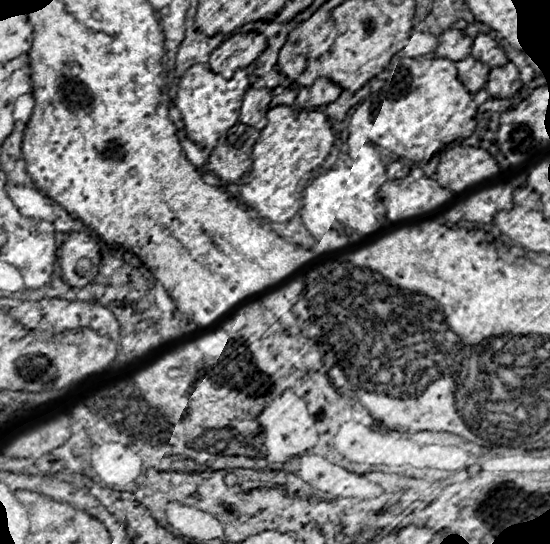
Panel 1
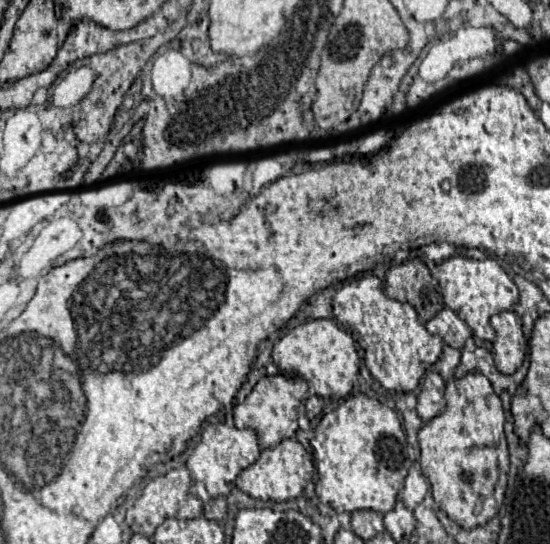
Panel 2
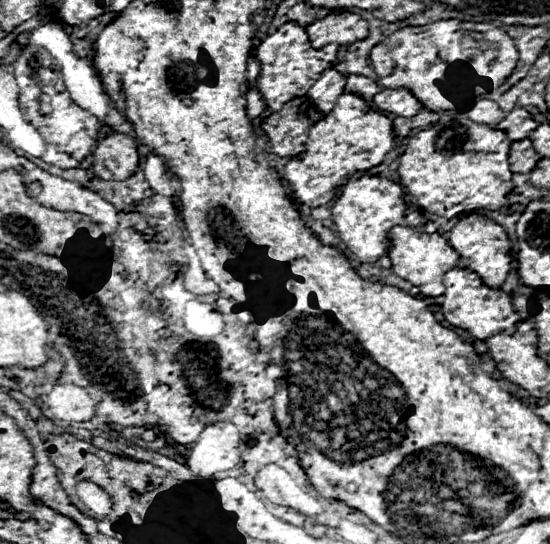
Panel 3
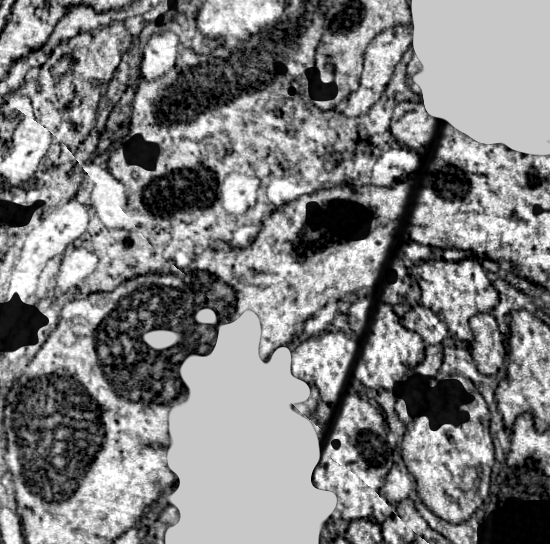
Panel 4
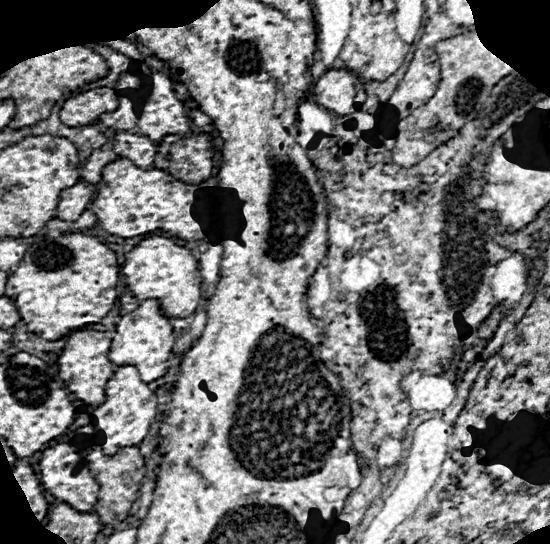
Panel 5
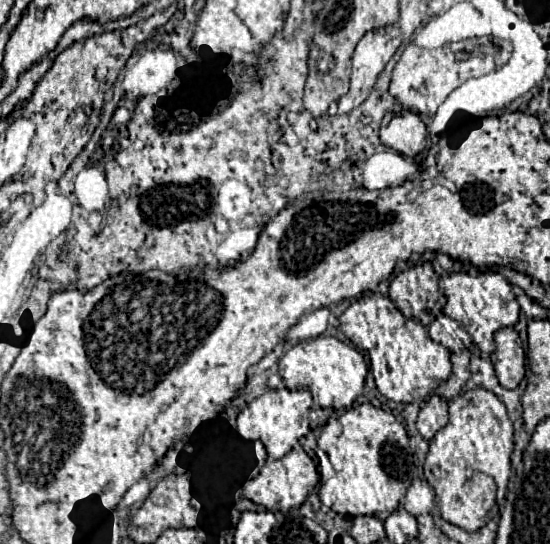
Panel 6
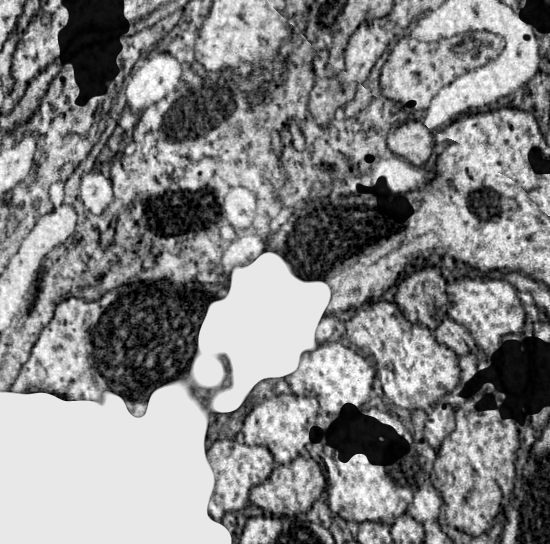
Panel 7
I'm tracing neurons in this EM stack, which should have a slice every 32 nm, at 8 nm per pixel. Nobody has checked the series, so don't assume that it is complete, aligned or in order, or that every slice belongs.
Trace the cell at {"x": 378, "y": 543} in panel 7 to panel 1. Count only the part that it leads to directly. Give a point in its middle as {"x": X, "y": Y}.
{"x": 473, "y": 73}

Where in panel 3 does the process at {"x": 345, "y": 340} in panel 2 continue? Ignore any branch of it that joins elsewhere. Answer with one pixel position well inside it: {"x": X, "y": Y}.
{"x": 363, "y": 215}

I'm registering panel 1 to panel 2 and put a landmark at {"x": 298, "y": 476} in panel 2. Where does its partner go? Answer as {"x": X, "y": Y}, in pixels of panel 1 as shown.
{"x": 465, "y": 157}

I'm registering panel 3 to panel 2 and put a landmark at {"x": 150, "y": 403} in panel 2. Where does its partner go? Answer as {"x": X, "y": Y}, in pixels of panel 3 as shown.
{"x": 430, "y": 380}

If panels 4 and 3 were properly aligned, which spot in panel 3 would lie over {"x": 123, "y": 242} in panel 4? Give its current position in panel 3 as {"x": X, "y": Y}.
{"x": 250, "y": 443}

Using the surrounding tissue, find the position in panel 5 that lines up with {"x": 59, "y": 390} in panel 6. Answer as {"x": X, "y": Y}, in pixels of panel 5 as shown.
{"x": 273, "y": 518}

